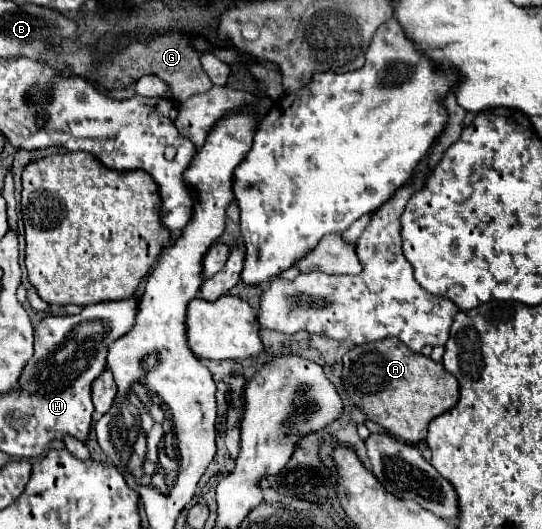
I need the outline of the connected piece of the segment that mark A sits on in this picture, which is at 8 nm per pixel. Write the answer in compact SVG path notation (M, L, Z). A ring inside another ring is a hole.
M384 338L354 346L344 354L342 380L348 398L364 410L366 418L380 424L388 434L404 442L422 442L430 420L458 402L458 380L448 374L442 362L412 354L400 340Z

